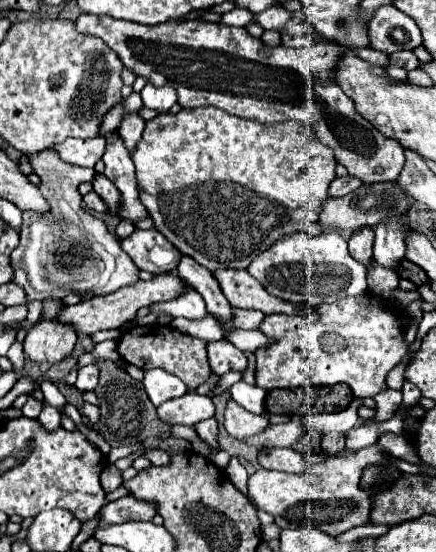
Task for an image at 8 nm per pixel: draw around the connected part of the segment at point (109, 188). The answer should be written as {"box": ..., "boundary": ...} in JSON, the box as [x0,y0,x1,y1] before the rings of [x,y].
{"box":[93,174,121,216],"boundary":[[[95,174],[95,180],[93,180],[93,190],[101,196],[101,200],[105,202],[107,206],[107,212],[111,216],[119,216],[119,206],[121,206],[121,196],[115,188],[115,184],[105,178],[103,174]]]}

